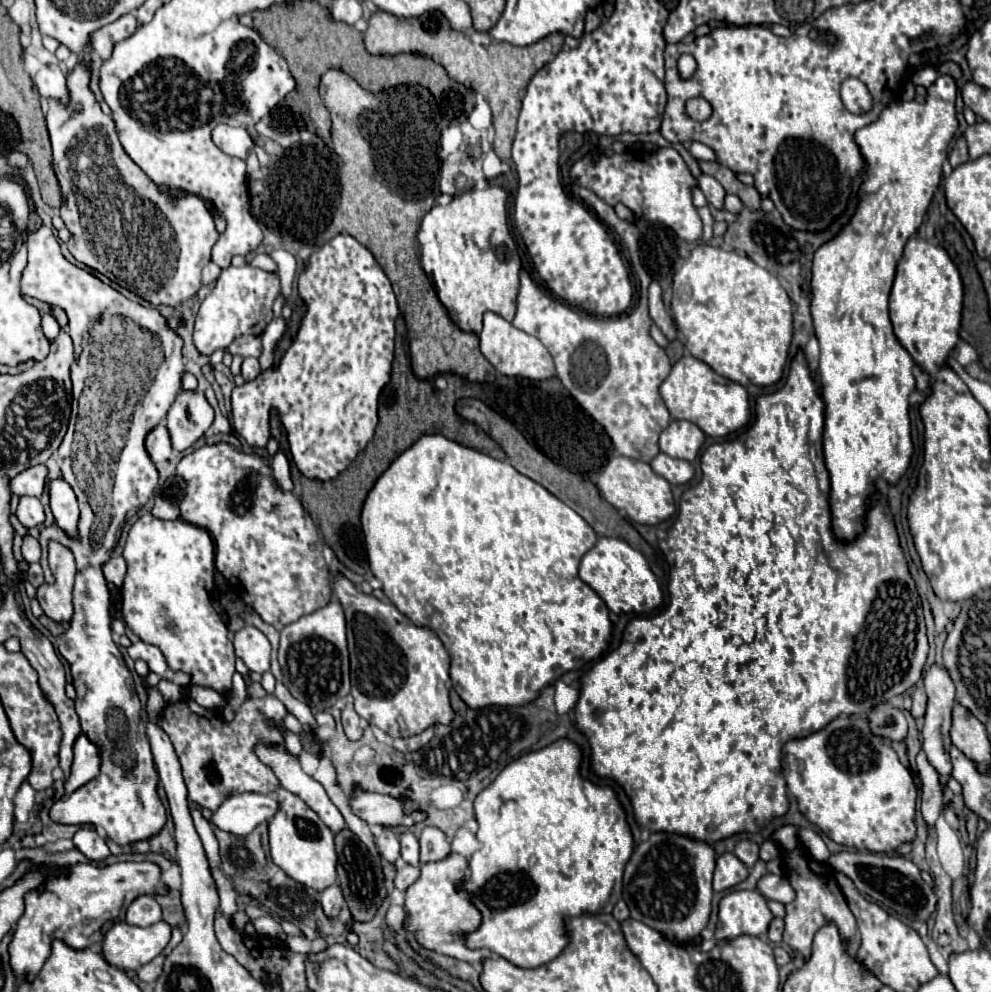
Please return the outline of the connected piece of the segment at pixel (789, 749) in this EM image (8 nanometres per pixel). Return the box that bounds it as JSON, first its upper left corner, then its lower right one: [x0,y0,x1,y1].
[782,714,916,854]

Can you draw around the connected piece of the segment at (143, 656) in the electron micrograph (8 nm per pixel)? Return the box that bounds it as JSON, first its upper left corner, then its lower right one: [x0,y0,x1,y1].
[128,642,168,676]

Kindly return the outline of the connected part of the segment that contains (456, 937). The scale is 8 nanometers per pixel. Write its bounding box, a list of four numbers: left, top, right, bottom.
[404,852,492,966]

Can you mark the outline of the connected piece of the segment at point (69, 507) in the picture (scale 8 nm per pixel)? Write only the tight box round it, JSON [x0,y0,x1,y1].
[50,478,80,538]

